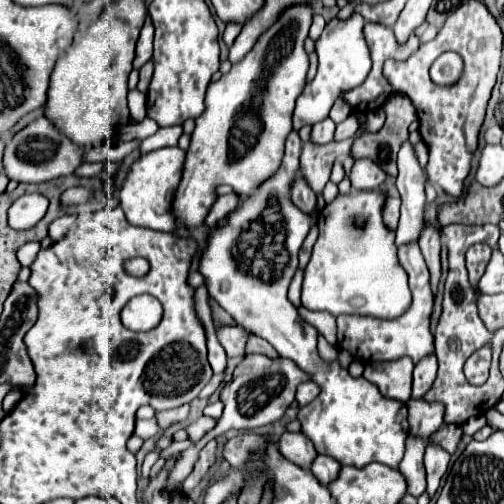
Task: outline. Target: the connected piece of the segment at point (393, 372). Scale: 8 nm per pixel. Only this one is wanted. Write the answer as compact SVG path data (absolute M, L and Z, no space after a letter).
M400 358L396 362L366 362L362 376L376 384L382 396L408 402L412 392L412 370L414 364L410 358Z

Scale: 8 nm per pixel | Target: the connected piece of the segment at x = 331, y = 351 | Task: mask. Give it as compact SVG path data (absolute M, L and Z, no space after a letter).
M319 334L318 335L318 352L326 362L331 363L338 358L337 349L326 341L326 339Z

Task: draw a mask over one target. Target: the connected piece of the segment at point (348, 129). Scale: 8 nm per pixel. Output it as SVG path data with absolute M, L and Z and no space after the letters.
M352 114L352 116L348 116L344 122L340 122L340 124L336 126L334 140L340 142L340 140L346 140L346 138L352 138L352 136L356 134L356 130L358 130L358 120L356 120L356 116Z

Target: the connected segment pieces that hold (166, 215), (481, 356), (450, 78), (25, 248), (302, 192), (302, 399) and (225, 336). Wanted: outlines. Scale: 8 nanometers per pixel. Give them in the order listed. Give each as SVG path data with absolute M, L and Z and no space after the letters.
M174 146L174 148L162 148L162 150L152 150L148 154L142 154L130 166L130 172L118 194L120 208L124 210L128 222L132 222L134 226L144 226L160 232L174 232L176 228L180 228L180 224L176 224L170 214L172 208L170 204L172 204L172 194L176 192L176 186L180 182L184 158L186 152Z
M486 344L476 350L464 364L464 374L470 384L484 384L488 380L488 368L492 360L492 348Z
M454 52L444 53L439 56L430 68L430 77L438 85L456 84L460 74L462 74L462 58Z
M26 242L26 244L22 244L22 246L18 248L16 258L18 258L18 262L20 262L22 266L30 266L30 264L36 260L38 250L40 250L40 244L38 244L38 242Z
M300 178L292 184L292 202L304 214L314 216L314 212L318 212L318 208L316 208L316 196L312 194L312 190L308 190L308 186L304 186L304 182L300 182Z
M302 382L302 384L296 388L296 400L298 400L300 406L312 402L316 396L318 396L318 386L316 386L316 384L310 386L310 382Z
M220 326L216 330L218 342L222 344L222 348L226 350L228 358L236 358L236 356L244 356L244 348L248 342L250 332L242 326Z

